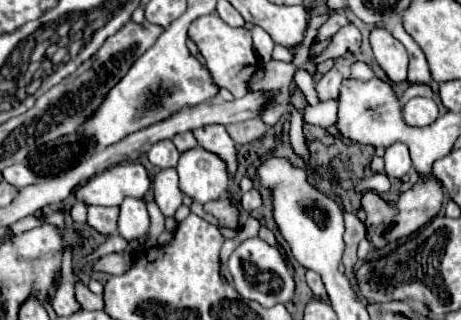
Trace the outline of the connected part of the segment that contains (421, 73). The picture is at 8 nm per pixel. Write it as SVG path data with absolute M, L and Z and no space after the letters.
M399 23L393 31L393 37L395 39L399 39L403 45L405 45L405 49L407 49L407 53L409 53L409 73L407 73L407 81L411 83L411 85L415 85L415 83L431 83L431 71L429 71L429 65L427 65L427 59L425 59L425 55L423 55L423 51L419 49L419 45L405 33L405 29L403 29L403 25Z

